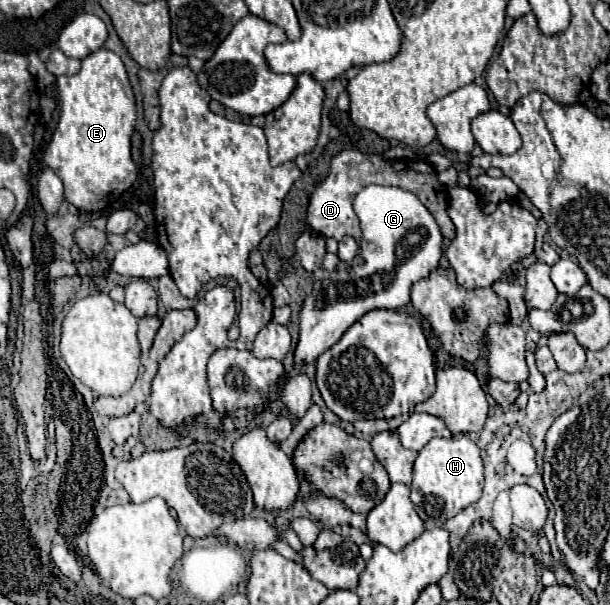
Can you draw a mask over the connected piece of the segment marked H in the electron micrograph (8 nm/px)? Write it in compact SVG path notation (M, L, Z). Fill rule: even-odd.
M467 433L453 435L451 439L431 439L415 459L411 501L417 515L423 519L425 529L443 527L443 523L455 517L459 511L469 507L481 497L483 489L483 461L479 447Z

